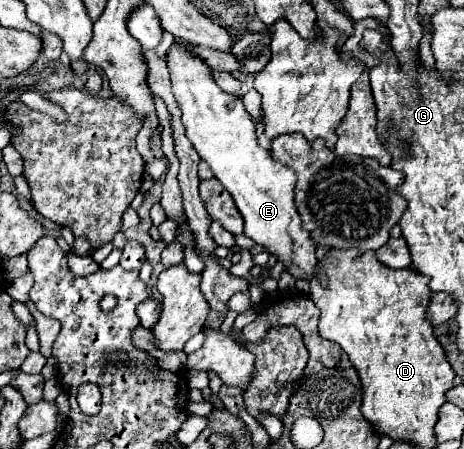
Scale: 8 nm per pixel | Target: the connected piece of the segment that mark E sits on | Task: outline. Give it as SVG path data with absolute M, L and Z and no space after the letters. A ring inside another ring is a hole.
M172 45L168 55L166 55L168 67L170 67L170 77L172 77L172 91L176 101L180 103L182 109L182 123L186 127L186 137L192 141L194 149L198 151L200 159L206 161L214 173L214 177L226 187L226 191L232 195L238 211L244 217L244 235L250 237L254 243L260 243L264 247L264 251L270 253L270 249L278 249L278 259L284 263L284 269L296 277L296 279L312 279L316 273L316 243L312 241L310 233L304 231L300 225L300 217L298 211L294 207L294 185L296 185L296 177L294 171L280 163L274 161L272 153L266 151L264 147L258 145L256 141L256 127L250 119L250 115L244 109L244 103L230 95L224 93L216 81L212 81L212 75L208 67L202 65L200 59L192 57L184 47L180 45Z

